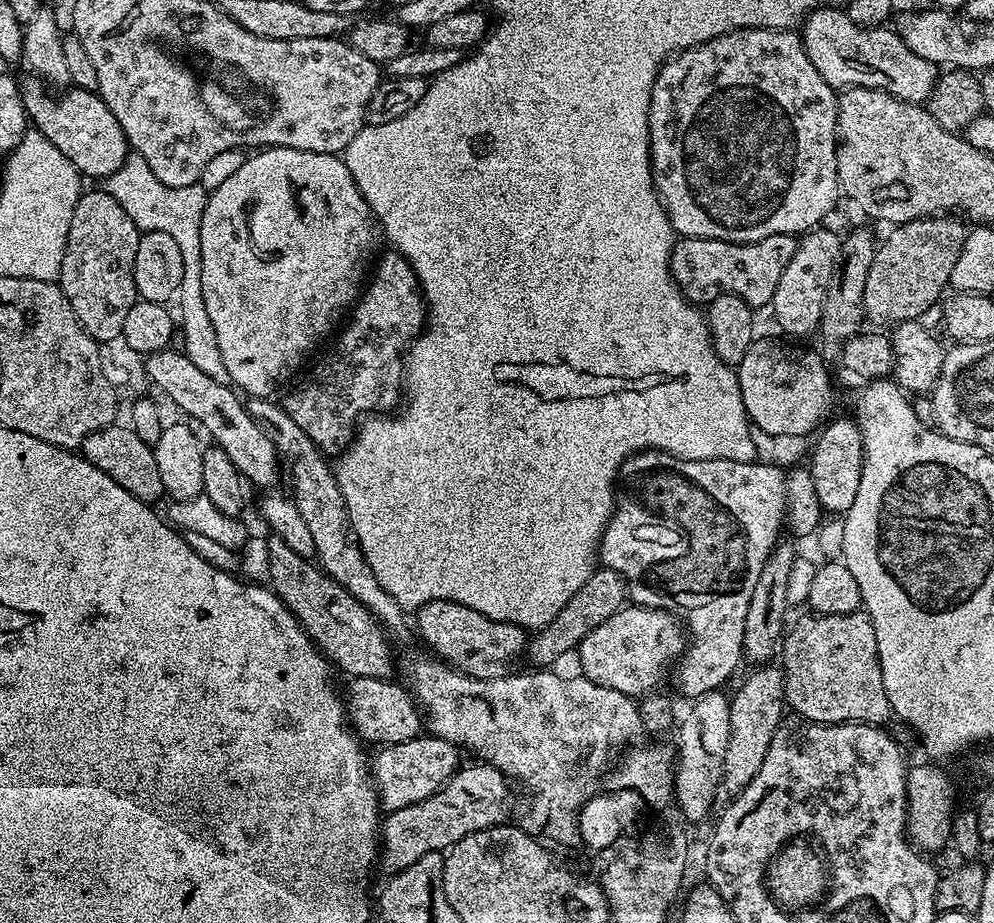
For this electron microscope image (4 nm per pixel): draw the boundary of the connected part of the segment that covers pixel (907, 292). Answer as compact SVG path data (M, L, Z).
M937 214L923 216L920 220L911 220L905 224L897 224L885 240L879 241L876 249L876 260L870 266L870 275L866 278L866 298L864 299L864 315L873 325L895 326L907 320L920 320L923 312L928 312L936 304L936 299L949 287L954 270L954 262L958 262L958 254L962 254L962 246L970 231L969 225L956 214Z

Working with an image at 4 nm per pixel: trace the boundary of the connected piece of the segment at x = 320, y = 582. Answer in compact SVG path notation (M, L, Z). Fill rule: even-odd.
M269 535L267 539L266 558L270 562L270 587L276 593L276 597L296 615L297 622L304 627L304 632L312 639L317 649L323 652L339 671L341 668L346 674L345 677L369 676L379 680L391 677L391 672L394 672L394 660L392 664L392 648L388 645L390 636L385 632L384 625L372 615L372 611L362 602L358 602L358 598L354 598L354 594L346 591L341 584L331 580L319 563L298 554L298 550L290 550L290 546L286 546L286 542L282 542L280 536Z

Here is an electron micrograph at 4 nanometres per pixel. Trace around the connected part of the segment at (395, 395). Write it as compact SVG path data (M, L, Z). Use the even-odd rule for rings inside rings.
M388 250L382 256L379 257L362 295L351 309L350 319L343 325L344 333L342 328L335 337L336 349L317 366L316 380L306 381L301 388L294 389L282 400L282 406L288 411L290 418L294 418L294 422L298 422L302 430L306 430L308 437L328 458L339 457L347 449L354 439L354 429L358 421L365 414L388 414L395 409L392 407L399 402L400 386L402 390L406 380L406 353L412 341L426 327L426 301L420 290L420 279L410 262L395 250Z

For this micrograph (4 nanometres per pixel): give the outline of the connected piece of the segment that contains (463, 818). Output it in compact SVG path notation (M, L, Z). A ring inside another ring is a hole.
M472 762L469 768L461 767L430 798L388 812L383 817L379 834L382 864L389 868L389 873L395 874L418 862L422 854L444 852L471 832L505 823L512 812L511 787L504 773L486 763Z

